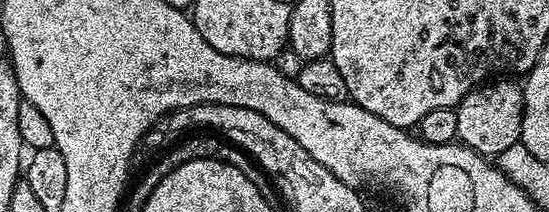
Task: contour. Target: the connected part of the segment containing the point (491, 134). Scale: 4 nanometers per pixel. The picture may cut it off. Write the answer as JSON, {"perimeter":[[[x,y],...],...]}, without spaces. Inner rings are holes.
{"perimeter":[[[509,77],[486,82],[476,87],[474,91],[468,91],[457,104],[455,108],[459,117],[457,139],[479,155],[499,156],[503,149],[511,149],[511,145],[520,143],[524,108],[525,92],[520,82]]]}

